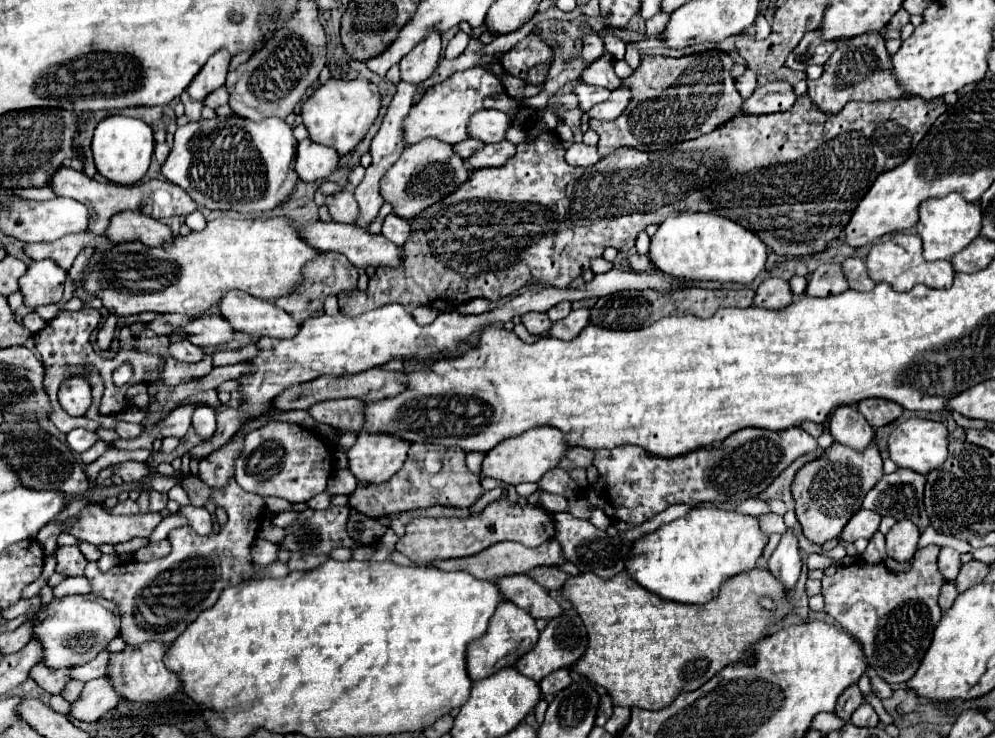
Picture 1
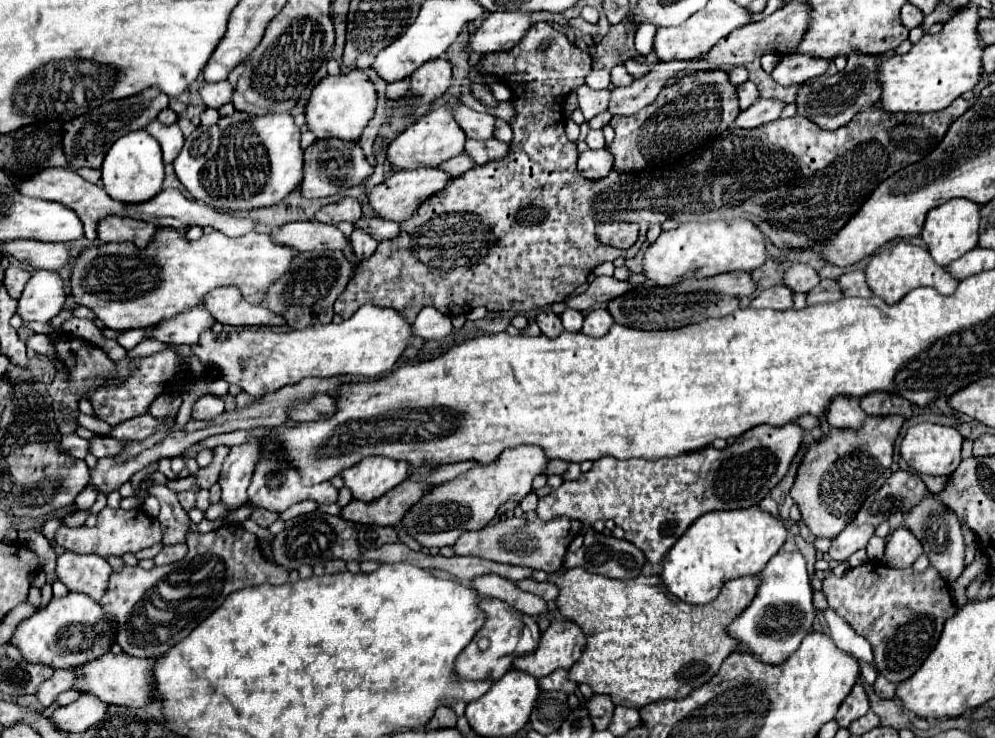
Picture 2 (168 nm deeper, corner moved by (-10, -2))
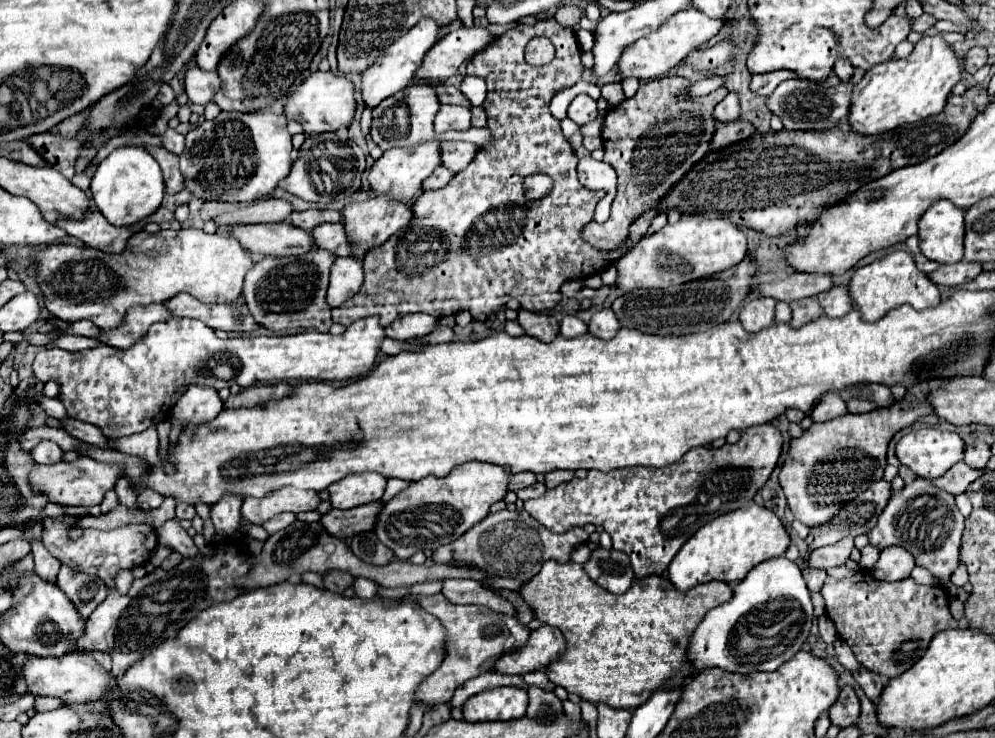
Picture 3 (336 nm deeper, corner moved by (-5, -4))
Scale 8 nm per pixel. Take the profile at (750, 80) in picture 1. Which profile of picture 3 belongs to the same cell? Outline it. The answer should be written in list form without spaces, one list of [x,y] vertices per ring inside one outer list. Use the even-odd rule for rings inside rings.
[[[730,91],[722,101],[720,105],[714,109],[714,117],[722,123],[726,121],[734,121],[740,117],[740,95],[738,91]]]

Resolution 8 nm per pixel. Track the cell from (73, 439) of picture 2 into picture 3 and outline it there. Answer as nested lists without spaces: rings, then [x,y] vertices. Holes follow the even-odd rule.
[[[42,441],[34,447],[34,451],[30,451],[30,455],[34,457],[34,461],[42,465],[56,465],[56,463],[62,463],[64,451],[52,441]]]

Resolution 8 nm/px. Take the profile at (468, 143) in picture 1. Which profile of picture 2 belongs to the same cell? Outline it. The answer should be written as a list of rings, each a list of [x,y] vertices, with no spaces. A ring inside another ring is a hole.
[[[461,153],[461,155],[453,157],[453,159],[449,159],[447,163],[443,163],[441,167],[443,167],[451,177],[459,177],[459,175],[463,175],[465,171],[469,171],[473,165],[475,165],[475,163],[471,161],[471,157],[465,155],[465,153]]]

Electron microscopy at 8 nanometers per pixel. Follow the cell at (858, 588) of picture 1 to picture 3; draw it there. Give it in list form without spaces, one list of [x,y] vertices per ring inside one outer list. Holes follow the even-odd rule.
[[[868,575],[858,583],[828,577],[820,593],[826,601],[826,615],[832,619],[838,635],[850,645],[862,667],[886,679],[894,679],[908,671],[924,655],[938,631],[958,627],[958,621],[950,615],[948,593],[944,587],[918,585],[912,577],[902,581],[880,581]]]

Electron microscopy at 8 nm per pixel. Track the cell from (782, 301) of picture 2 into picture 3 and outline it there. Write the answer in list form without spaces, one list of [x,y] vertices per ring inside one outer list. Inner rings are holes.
[[[754,297],[740,309],[740,321],[748,331],[758,331],[774,323],[776,301],[772,297]]]

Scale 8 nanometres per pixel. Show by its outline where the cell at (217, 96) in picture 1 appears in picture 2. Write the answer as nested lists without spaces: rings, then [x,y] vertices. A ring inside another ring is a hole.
[[[203,81],[199,87],[199,95],[205,101],[207,107],[219,109],[223,103],[231,101],[233,95],[233,87],[229,81],[217,81],[217,83],[207,83]]]

